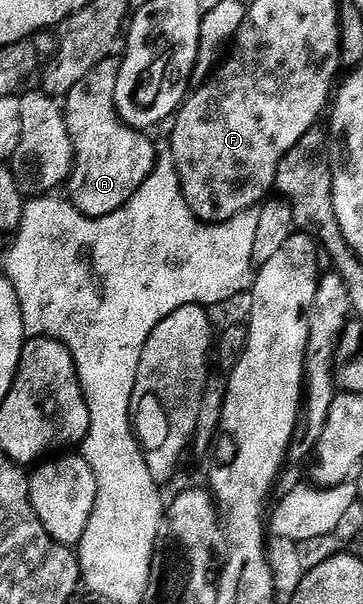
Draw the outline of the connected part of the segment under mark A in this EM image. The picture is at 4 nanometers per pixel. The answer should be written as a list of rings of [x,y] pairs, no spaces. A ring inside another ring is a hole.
[[[105,58],[62,100],[74,153],[72,174],[66,181],[67,195],[81,214],[93,218],[109,216],[124,207],[146,182],[158,155],[157,145],[152,145],[143,131],[121,122],[116,112],[112,91],[116,88],[119,69],[119,59]]]

